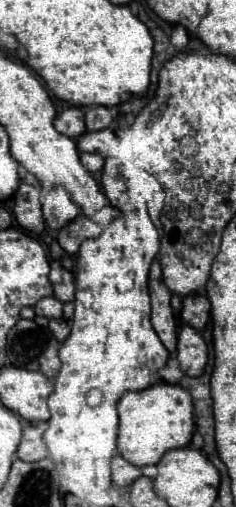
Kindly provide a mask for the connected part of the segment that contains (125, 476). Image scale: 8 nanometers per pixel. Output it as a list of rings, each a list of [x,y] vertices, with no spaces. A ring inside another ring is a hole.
[[[113,456],[113,462],[111,462],[111,472],[113,472],[113,484],[115,486],[129,486],[133,484],[139,476],[141,476],[141,470],[137,466],[133,466],[131,462],[127,462],[123,456]]]

